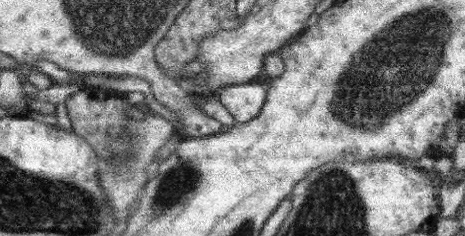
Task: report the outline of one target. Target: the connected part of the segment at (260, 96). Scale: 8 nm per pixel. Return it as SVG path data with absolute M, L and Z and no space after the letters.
M246 83L227 86L216 97L236 122L246 123L254 120L263 109L266 91L259 83Z

